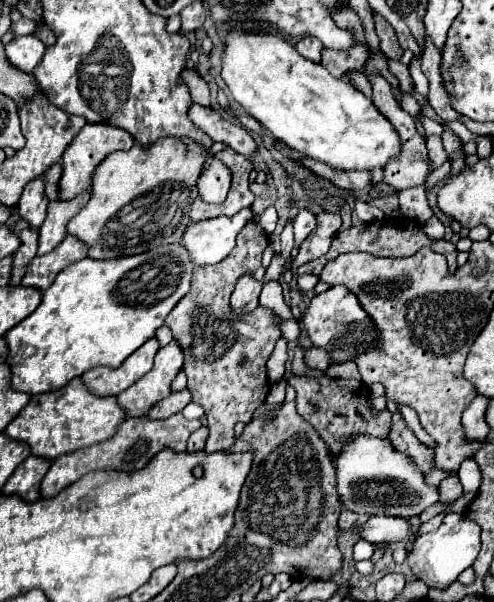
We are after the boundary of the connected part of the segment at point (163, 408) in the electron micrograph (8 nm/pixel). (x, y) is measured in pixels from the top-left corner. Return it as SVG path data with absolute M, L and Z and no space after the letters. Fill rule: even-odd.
M189 389L175 391L175 393L171 393L167 399L155 403L155 405L151 407L151 411L147 413L147 417L151 417L151 419L165 419L165 417L171 417L171 415L179 413L189 401L191 401L191 391L189 391Z

